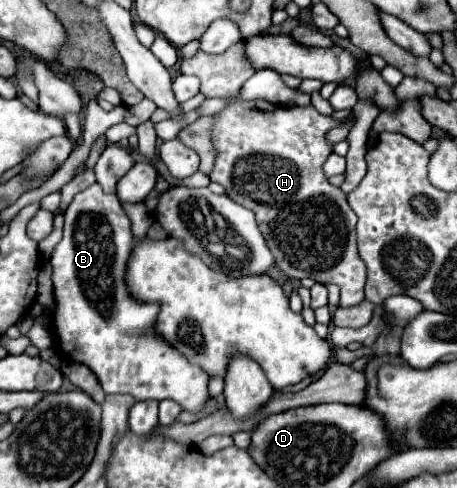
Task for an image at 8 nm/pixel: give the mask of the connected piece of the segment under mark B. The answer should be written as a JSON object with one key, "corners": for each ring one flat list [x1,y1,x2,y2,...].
{"corners":[[98,183,80,191,64,213,64,237,52,253,52,281,54,281,54,329,64,357,78,361,94,371,102,389,120,395,132,395,136,401,176,401,182,411,202,413,210,401,208,375,198,367,188,363,176,349,162,341,154,333,154,321,158,315,158,305,140,303,128,295,126,289,126,261,134,247,134,235,130,229,130,219,124,213,120,201,112,193,104,193]]}

